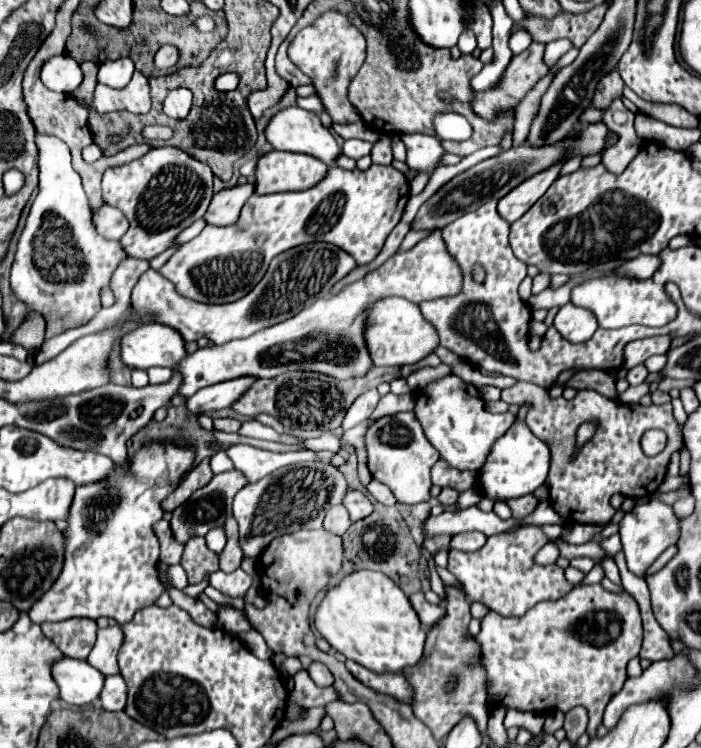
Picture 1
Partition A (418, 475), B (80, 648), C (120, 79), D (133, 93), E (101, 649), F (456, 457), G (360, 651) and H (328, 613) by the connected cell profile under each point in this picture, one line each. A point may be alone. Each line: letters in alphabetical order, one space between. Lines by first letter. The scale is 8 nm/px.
A
B
C
D
E
F
G H

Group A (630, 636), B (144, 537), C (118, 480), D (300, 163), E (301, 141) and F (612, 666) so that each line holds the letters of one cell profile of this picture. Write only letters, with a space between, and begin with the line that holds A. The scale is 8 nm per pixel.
A F
B C
D
E

